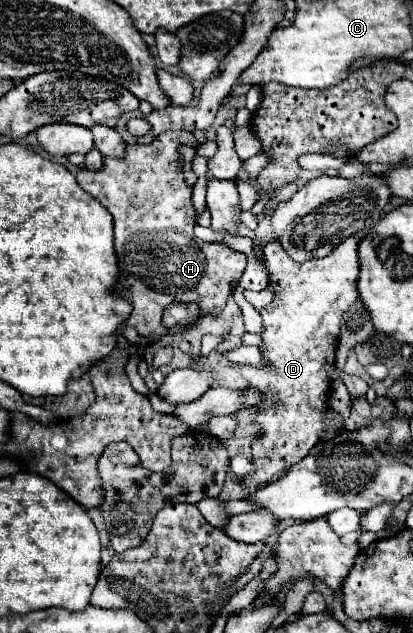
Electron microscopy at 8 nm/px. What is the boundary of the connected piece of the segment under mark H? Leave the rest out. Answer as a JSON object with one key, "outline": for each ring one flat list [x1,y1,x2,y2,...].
{"outline":[[169,131,149,145,127,145,123,159,103,157,103,165,97,171,83,167,77,173,77,183,115,219,115,255,119,267,115,295,133,305,125,325,135,327,139,335,151,341,159,341,165,335,183,335,189,329,185,325,163,325,163,309,169,303,199,305,199,319,219,315,247,267,245,253,195,237,191,187,177,171,181,157,177,147,181,143,197,147,197,139,189,131]]}

